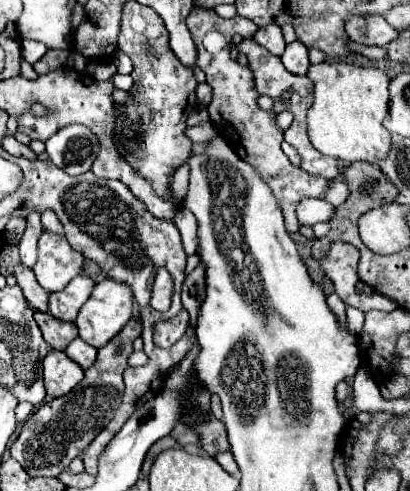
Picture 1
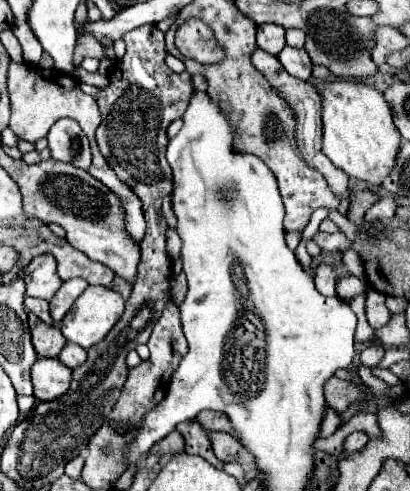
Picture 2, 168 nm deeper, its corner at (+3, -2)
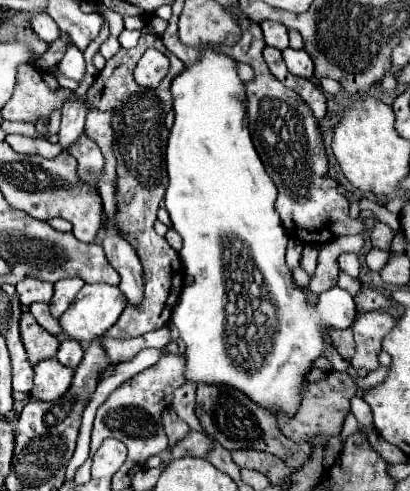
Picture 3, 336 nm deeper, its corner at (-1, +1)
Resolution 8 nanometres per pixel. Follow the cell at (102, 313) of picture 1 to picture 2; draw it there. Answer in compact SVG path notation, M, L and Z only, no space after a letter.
M88 286L82 296L78 296L78 300L74 302L74 306L70 308L70 312L62 318L60 322L60 332L64 334L64 338L68 342L74 342L78 346L82 346L84 350L92 348L94 344L102 342L104 336L112 330L112 326L120 320L124 312L124 298L112 290L112 288L104 288L104 286Z

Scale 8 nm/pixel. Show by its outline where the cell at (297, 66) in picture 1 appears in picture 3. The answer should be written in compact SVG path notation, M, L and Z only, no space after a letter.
M288 47L288 49L282 51L282 55L284 55L284 63L286 63L288 71L292 71L296 77L310 79L314 75L314 63L304 49L296 51L296 49Z

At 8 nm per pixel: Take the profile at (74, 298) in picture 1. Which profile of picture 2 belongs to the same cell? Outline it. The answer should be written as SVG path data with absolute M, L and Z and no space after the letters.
M72 278L72 280L62 282L60 290L50 300L50 314L52 314L54 322L60 322L64 318L64 314L72 308L74 300L84 292L86 286L88 286L88 282L84 278Z

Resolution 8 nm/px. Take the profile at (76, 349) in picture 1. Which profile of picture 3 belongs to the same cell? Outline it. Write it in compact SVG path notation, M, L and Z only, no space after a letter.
M66 339L66 341L60 343L60 349L58 349L56 357L58 357L58 361L62 365L76 369L80 365L82 357L84 357L84 347L78 341L74 341L74 339Z

